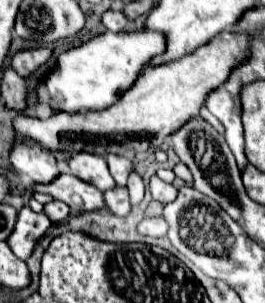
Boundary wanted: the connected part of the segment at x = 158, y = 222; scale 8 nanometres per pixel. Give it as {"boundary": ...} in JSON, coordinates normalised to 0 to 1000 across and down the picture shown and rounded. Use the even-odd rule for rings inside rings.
{"boundary":[[[547,719],[547,726],[517,746],[517,766],[540,772],[540,779],[600,785],[600,779],[623,779],[623,772],[630,772],[630,733],[623,733],[615,719]]]}

